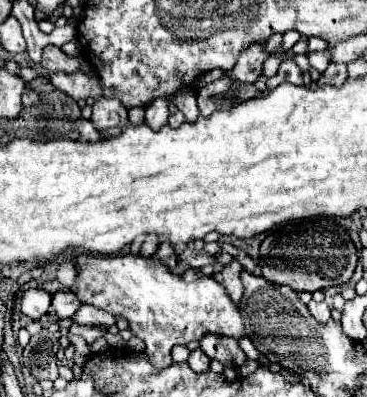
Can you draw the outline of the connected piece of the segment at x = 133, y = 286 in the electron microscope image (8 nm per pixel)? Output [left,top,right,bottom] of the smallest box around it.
[71,255,245,367]

